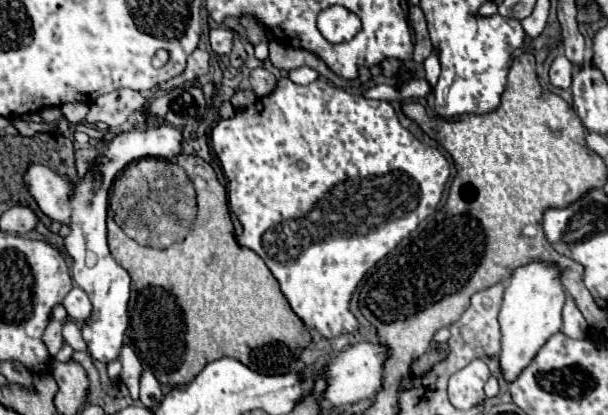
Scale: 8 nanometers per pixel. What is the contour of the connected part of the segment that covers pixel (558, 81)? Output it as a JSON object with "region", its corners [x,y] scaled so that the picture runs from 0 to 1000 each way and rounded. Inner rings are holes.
{"region":[[[924,130],[914,135],[908,159],[905,159],[905,198],[908,198],[908,207],[934,217],[938,202],[941,202],[941,173],[944,173],[944,159],[934,149],[934,140],[924,135]]]}

